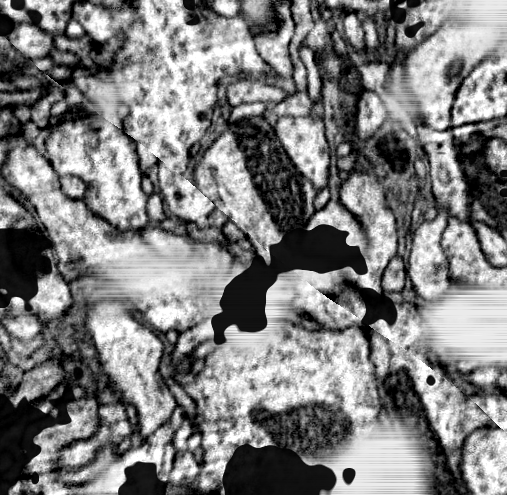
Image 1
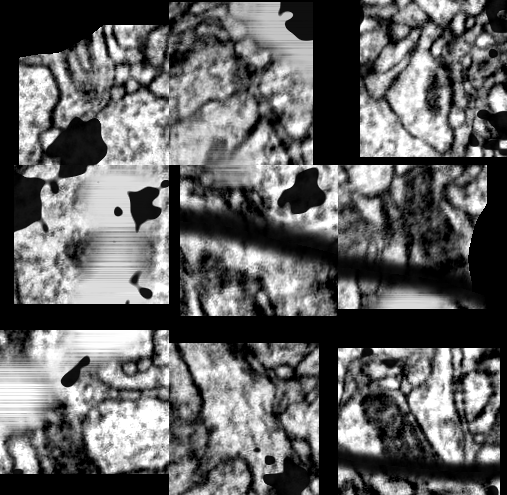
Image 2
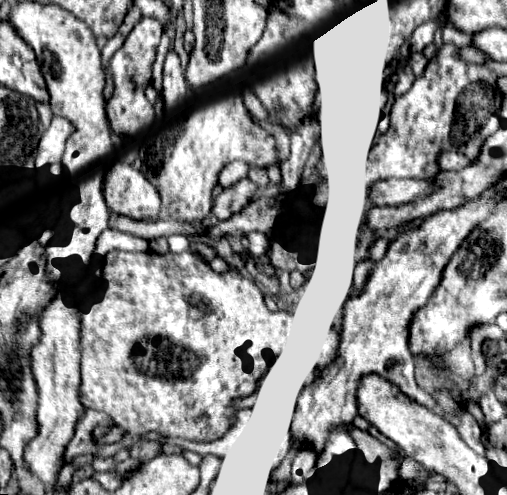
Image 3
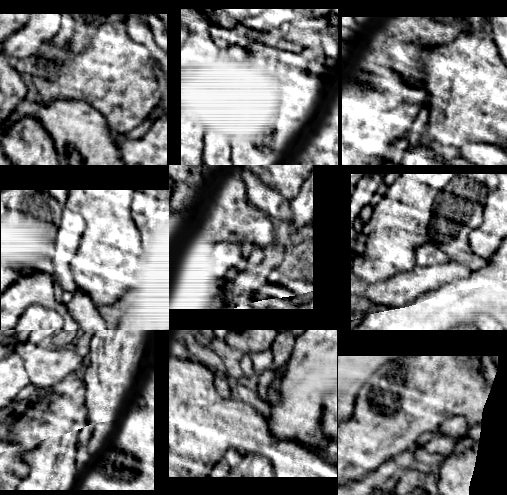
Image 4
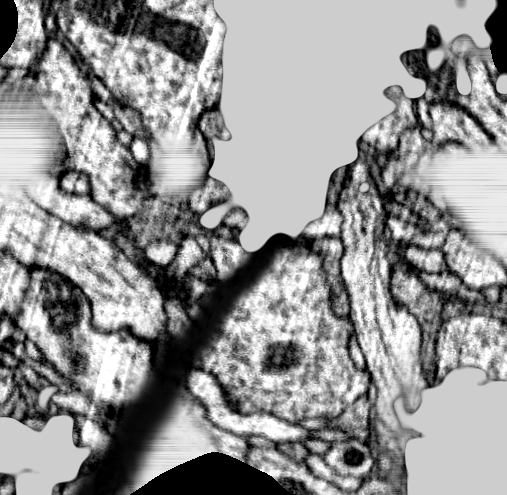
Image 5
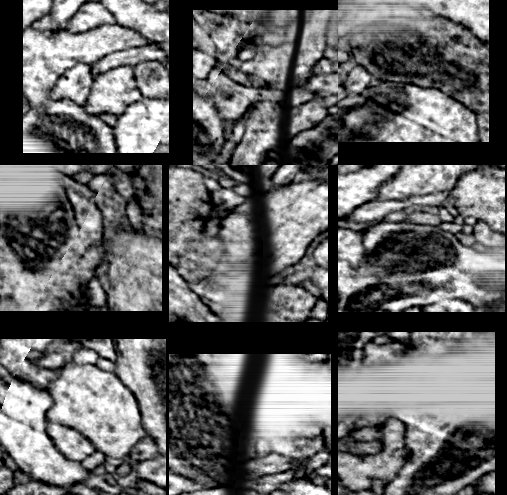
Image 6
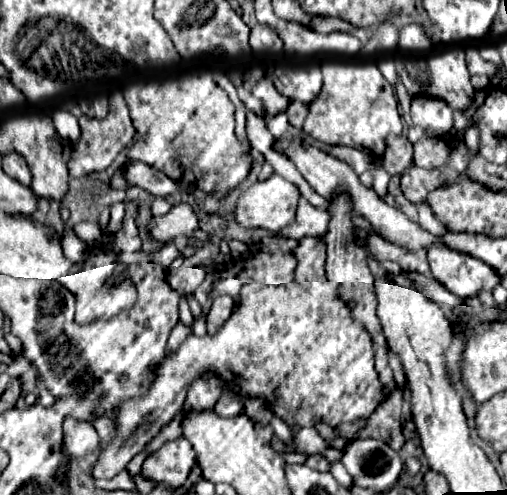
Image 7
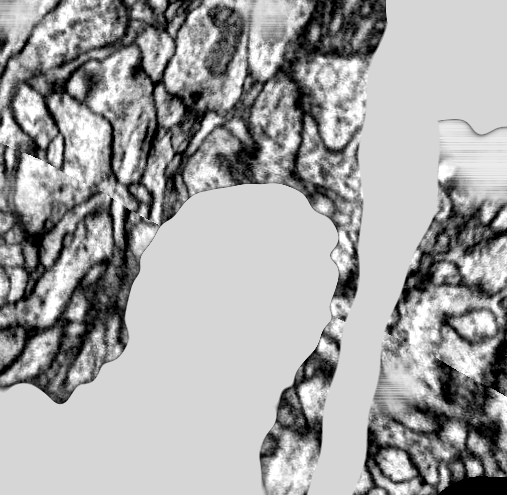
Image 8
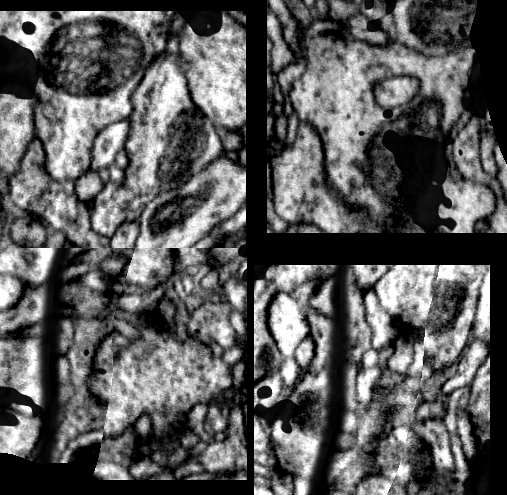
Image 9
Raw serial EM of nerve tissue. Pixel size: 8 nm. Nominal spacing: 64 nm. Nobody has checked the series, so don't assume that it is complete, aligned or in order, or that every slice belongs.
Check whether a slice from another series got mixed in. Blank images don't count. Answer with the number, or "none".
6

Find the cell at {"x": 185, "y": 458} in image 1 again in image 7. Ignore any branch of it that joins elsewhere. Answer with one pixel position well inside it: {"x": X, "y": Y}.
{"x": 226, "y": 492}

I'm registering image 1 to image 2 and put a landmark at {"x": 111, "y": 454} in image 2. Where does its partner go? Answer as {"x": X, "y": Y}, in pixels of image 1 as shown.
{"x": 477, "y": 480}

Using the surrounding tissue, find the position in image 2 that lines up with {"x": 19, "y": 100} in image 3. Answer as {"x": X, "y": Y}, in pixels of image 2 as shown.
{"x": 421, "y": 170}

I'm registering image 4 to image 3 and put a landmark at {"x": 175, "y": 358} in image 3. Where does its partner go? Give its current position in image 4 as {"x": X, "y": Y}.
{"x": 119, "y": 459}

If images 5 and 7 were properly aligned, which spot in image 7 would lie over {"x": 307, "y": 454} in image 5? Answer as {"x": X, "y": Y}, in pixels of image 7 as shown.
{"x": 338, "y": 464}

